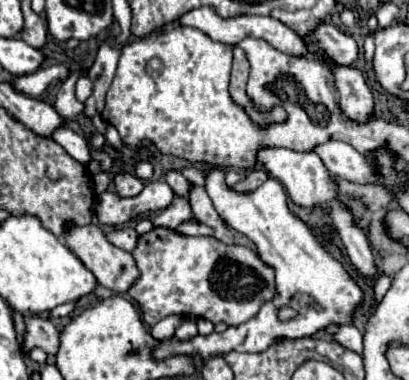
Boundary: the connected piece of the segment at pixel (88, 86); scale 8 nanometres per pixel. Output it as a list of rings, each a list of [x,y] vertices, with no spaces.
[[[83,75],[83,77],[77,81],[75,95],[77,95],[77,99],[79,99],[81,103],[85,103],[85,101],[91,97],[91,93],[93,93],[93,83],[89,81],[89,77],[87,77],[87,75]]]

